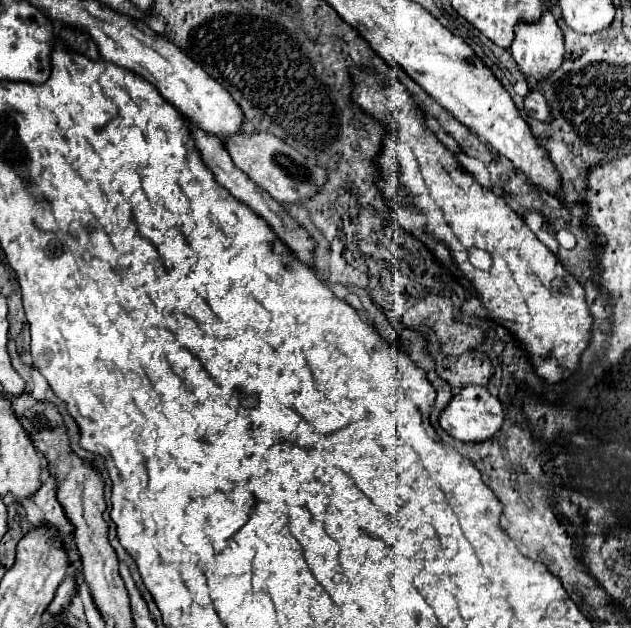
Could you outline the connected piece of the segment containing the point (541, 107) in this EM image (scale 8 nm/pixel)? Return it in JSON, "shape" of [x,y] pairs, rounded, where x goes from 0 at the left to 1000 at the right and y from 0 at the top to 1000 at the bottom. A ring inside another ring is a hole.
{"shape":[[[851,142],[835,148],[835,154],[832,154],[832,177],[838,180],[838,186],[845,186],[851,193],[861,193],[861,196],[873,193],[873,174],[870,174],[864,154]]]}

